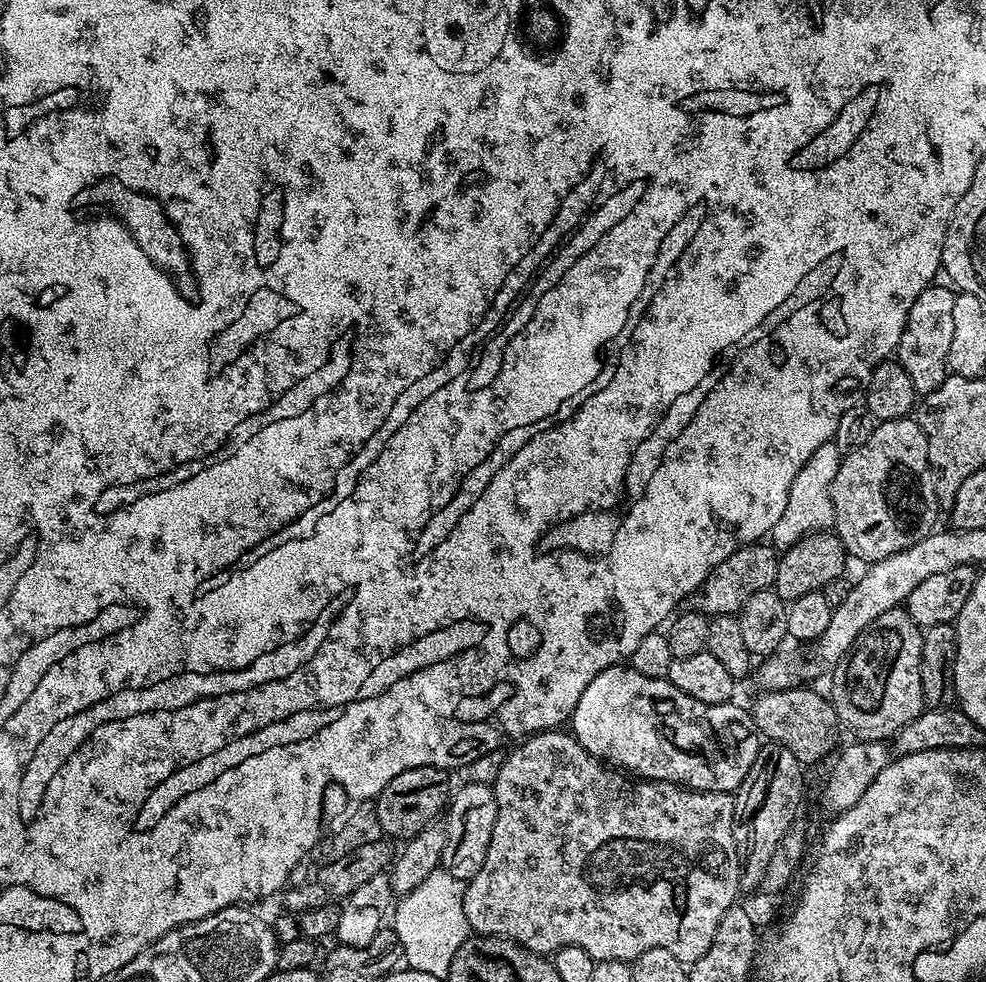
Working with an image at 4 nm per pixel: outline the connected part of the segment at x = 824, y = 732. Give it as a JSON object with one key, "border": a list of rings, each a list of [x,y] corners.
{"border":[[[812,686],[774,690],[773,692],[761,691],[760,697],[750,704],[752,721],[756,723],[756,730],[765,741],[781,744],[798,758],[801,765],[816,764],[832,747],[835,749],[836,710],[827,695],[819,696]]]}

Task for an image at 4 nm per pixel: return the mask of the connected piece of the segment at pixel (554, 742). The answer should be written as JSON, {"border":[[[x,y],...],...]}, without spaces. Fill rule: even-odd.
{"border":[[[549,730],[529,735],[511,749],[512,753],[509,751],[504,757],[492,784],[498,818],[494,822],[494,834],[490,834],[490,850],[486,850],[486,862],[482,862],[482,870],[478,870],[478,874],[467,881],[464,890],[464,909],[469,929],[482,936],[504,936],[541,954],[555,954],[559,948],[573,944],[582,946],[582,950],[586,950],[586,954],[590,954],[597,962],[631,962],[646,954],[646,950],[661,948],[670,950],[674,958],[691,966],[695,960],[702,958],[702,954],[706,954],[706,950],[710,950],[714,934],[718,930],[718,922],[722,922],[722,914],[726,914],[726,910],[730,910],[730,906],[738,900],[740,856],[736,852],[732,829],[735,799],[726,792],[698,792],[668,781],[632,779],[608,767],[586,751],[571,733],[563,732],[565,731]]]}

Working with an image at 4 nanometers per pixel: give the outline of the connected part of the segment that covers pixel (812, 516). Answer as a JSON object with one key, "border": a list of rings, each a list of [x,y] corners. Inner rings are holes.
{"border":[[[829,442],[818,446],[814,454],[798,470],[794,482],[790,486],[790,498],[786,502],[786,510],[782,510],[782,518],[772,527],[770,540],[777,549],[783,550],[794,546],[804,536],[812,532],[827,532],[835,525],[834,502],[832,501],[832,483],[834,474],[838,474],[838,466],[842,459],[842,453],[835,442]]]}

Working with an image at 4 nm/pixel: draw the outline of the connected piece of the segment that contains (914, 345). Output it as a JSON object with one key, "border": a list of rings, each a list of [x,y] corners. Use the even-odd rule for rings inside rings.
{"border":[[[929,286],[914,298],[914,306],[910,306],[910,314],[906,318],[906,326],[902,330],[900,345],[895,355],[900,364],[910,374],[910,382],[914,382],[914,390],[921,396],[930,395],[948,375],[948,355],[950,341],[954,338],[954,298],[956,292],[951,287],[936,288]]]}

